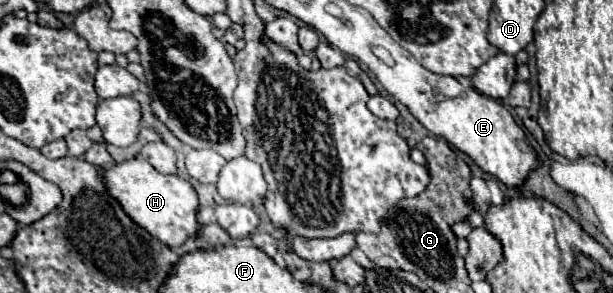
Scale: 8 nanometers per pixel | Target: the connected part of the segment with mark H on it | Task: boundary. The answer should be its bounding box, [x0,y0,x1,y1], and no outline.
[104,158,200,248]

